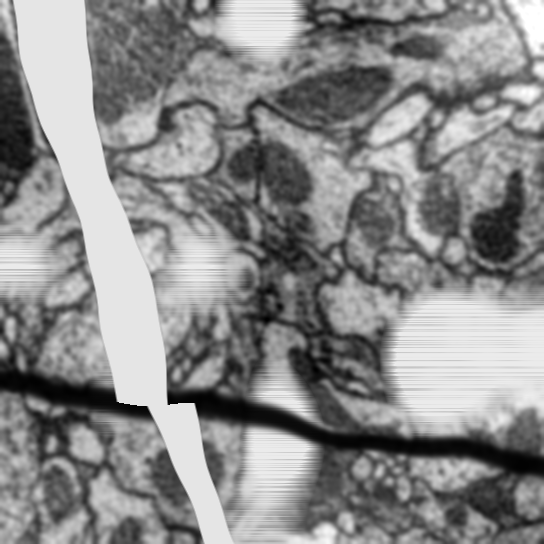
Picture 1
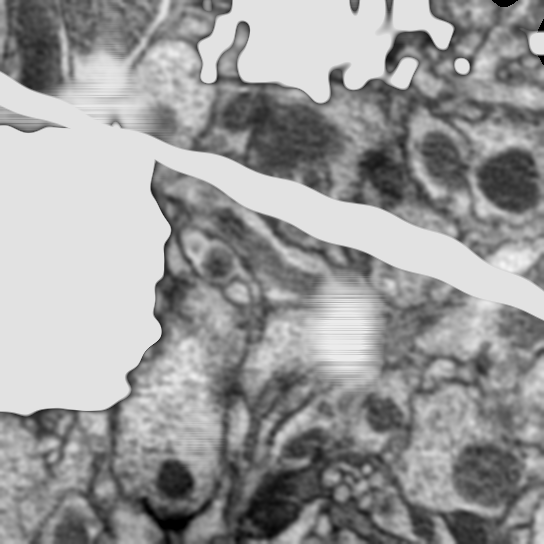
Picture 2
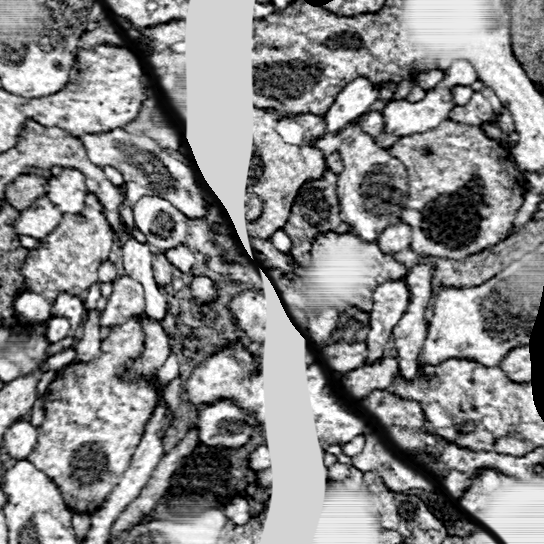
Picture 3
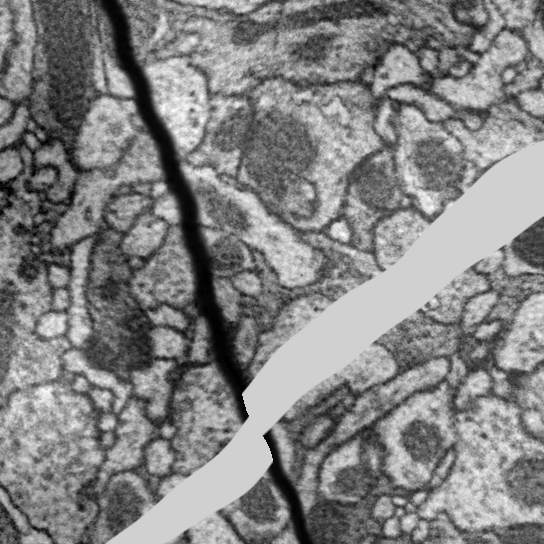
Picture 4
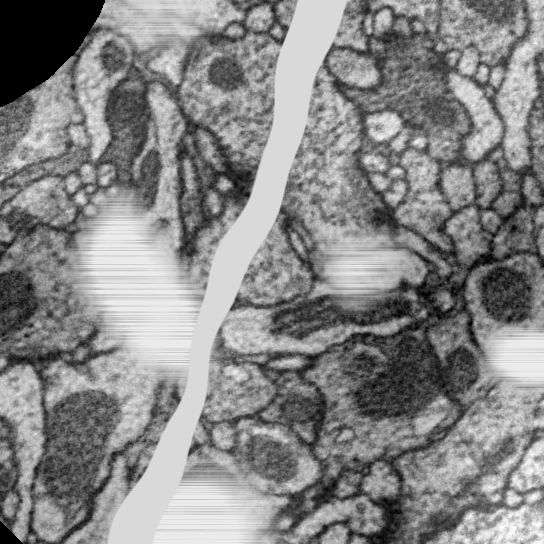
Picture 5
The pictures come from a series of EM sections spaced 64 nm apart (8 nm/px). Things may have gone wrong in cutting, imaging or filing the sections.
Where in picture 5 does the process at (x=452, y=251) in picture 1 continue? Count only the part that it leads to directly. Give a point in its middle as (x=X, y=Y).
(x=221, y=435)

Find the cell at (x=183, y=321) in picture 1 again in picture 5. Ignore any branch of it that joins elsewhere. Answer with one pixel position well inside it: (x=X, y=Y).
(x=424, y=209)

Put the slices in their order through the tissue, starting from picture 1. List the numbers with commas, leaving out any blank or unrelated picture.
1, 3, 4, 2, 5

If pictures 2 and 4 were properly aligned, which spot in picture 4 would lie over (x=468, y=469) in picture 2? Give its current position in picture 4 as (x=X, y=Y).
(x=522, y=482)

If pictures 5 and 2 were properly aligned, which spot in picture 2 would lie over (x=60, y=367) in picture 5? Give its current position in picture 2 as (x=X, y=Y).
(x=496, y=379)

